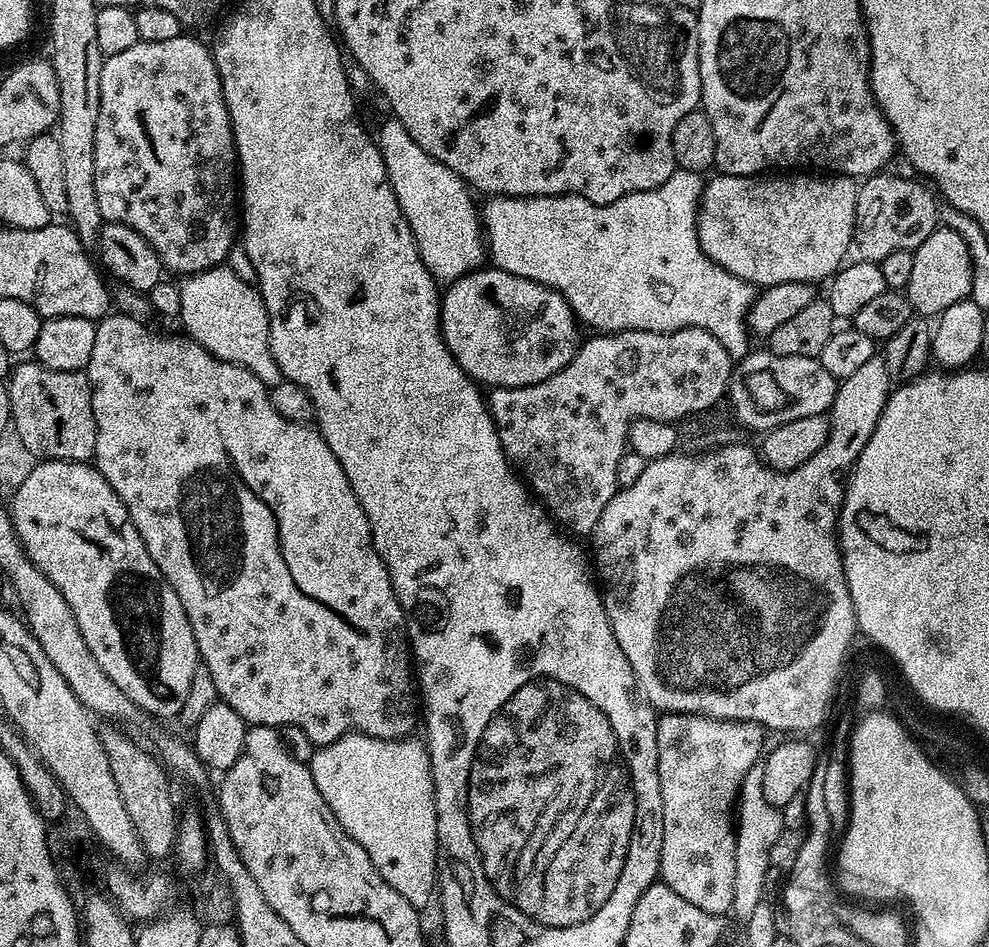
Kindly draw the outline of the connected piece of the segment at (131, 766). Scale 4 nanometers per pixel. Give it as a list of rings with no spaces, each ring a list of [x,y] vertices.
[[[104,726],[99,729],[102,750],[106,750],[106,758],[110,758],[110,771],[114,773],[114,782],[118,785],[118,794],[122,794],[122,803],[126,805],[126,811],[134,826],[138,830],[138,838],[144,847],[145,857],[173,855],[176,847],[176,834],[178,831],[178,811],[172,801],[172,788],[168,785],[170,773],[159,759],[151,751],[148,752],[140,744],[135,744],[133,737],[127,731],[116,726]]]

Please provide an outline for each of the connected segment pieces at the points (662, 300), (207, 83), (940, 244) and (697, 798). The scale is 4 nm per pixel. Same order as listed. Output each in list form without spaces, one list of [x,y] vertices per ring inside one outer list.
[[[678,170],[673,176],[666,178],[666,182],[662,182],[662,186],[658,186],[654,190],[642,190],[634,194],[626,194],[609,204],[595,204],[586,198],[571,194],[566,196],[494,196],[487,201],[489,204],[483,205],[482,208],[482,223],[486,233],[486,252],[491,263],[503,272],[518,274],[518,278],[530,278],[542,286],[555,288],[557,292],[561,292],[581,325],[593,324],[596,330],[600,330],[603,329],[600,328],[603,324],[616,324],[612,326],[619,326],[626,332],[633,332],[634,330],[673,332],[683,328],[701,328],[710,334],[714,334],[714,338],[718,338],[718,342],[722,342],[722,346],[726,346],[726,350],[733,358],[743,358],[750,351],[750,345],[748,345],[748,340],[750,341],[748,312],[752,308],[752,302],[756,299],[758,292],[753,285],[747,284],[742,278],[730,274],[725,268],[714,263],[702,250],[696,229],[696,211],[700,209],[700,195],[704,193],[705,183],[705,177],[701,173]]]
[[[188,34],[170,38],[166,42],[146,42],[140,39],[130,50],[104,58],[100,79],[100,105],[98,106],[98,134],[94,134],[94,190],[98,190],[98,210],[102,210],[109,224],[124,224],[142,234],[158,254],[169,273],[180,272],[181,277],[221,267],[227,261],[233,244],[238,240],[238,161],[236,139],[232,133],[230,114],[222,94],[222,82],[216,69],[209,45]]]
[[[938,226],[912,252],[914,270],[910,274],[910,282],[906,289],[908,301],[912,303],[913,313],[924,318],[936,318],[948,306],[959,300],[969,299],[972,291],[972,263],[970,250],[966,242],[962,242],[962,234],[949,228]]]
[[[670,712],[656,721],[658,782],[662,790],[664,815],[659,879],[670,886],[674,894],[698,906],[698,910],[706,910],[706,914],[723,916],[732,910],[737,830],[733,808],[741,795],[739,792],[744,779],[751,774],[756,763],[756,767],[761,763],[765,751],[764,736],[765,729],[759,724],[745,720],[716,720],[712,716],[691,716],[689,712]]]

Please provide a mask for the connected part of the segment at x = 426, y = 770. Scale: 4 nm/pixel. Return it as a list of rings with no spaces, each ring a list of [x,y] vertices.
[[[348,732],[342,738],[338,738],[333,744],[317,747],[310,767],[314,778],[314,786],[318,786],[318,794],[322,794],[322,798],[326,798],[326,806],[330,806],[330,810],[334,814],[334,818],[338,818],[342,830],[346,834],[350,834],[350,838],[354,838],[354,842],[358,842],[358,846],[362,846],[362,850],[366,850],[366,854],[370,854],[370,862],[374,862],[378,874],[382,874],[385,882],[390,886],[394,886],[394,890],[398,890],[398,894],[402,894],[402,898],[406,898],[406,902],[410,902],[418,910],[424,910],[424,907],[431,900],[433,903],[434,897],[438,892],[438,873],[436,871],[438,818],[436,817],[436,791],[432,781],[432,763],[428,757],[427,747],[421,741],[419,744],[416,738],[383,740],[382,738],[368,736],[365,732]]]

